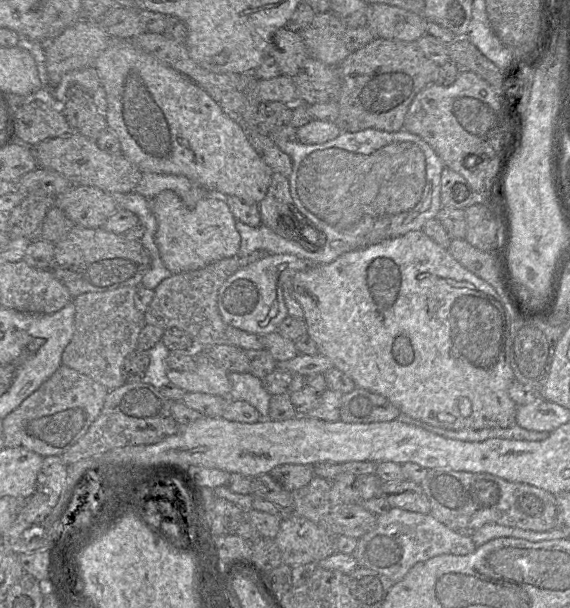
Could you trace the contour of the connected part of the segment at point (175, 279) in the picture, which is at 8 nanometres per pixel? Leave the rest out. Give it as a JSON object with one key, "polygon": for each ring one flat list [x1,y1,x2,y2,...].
{"polygon":[[240,256,216,261,204,268,173,274,154,289,154,297,144,312,145,322,163,330,179,328,191,336,196,348,216,345,236,346,244,351,265,349,265,336,248,333,225,323,219,313,217,297,223,283,240,269]]}

